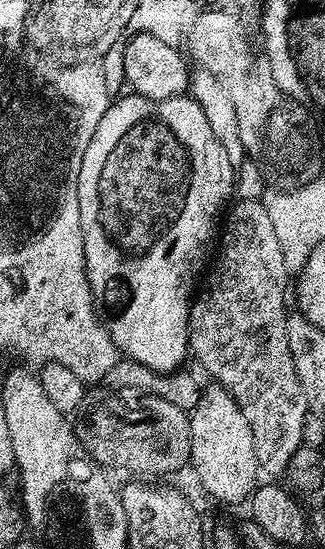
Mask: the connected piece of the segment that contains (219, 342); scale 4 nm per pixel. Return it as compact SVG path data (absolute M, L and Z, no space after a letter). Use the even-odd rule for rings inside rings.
M245 199L236 201L235 204L235 207L232 205L226 211L227 223L224 226L222 223L221 226L223 247L215 262L215 271L208 276L207 287L204 290L202 287L191 303L187 345L193 358L215 377L212 379L221 384L223 389L231 391L240 412L245 420L249 420L249 428L253 428L253 444L260 471L264 475L282 475L289 464L289 456L293 456L293 452L297 452L297 448L303 445L303 429L309 413L307 397L301 388L301 380L297 380L287 339L289 310L283 293L286 290L288 293L289 275L285 268L285 256L281 252L281 240L262 201Z

